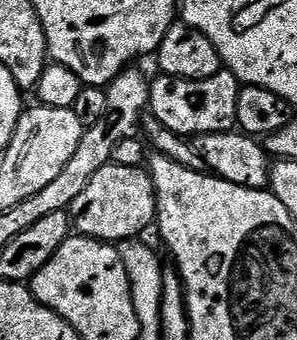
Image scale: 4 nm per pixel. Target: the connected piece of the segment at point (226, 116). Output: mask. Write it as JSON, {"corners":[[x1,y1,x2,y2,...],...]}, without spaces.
{"corners":[[220,70,213,78,205,78,204,80,182,80,162,74,156,75,156,77,151,80,149,112,150,115,155,115,169,131,176,132,179,136,198,138,210,132,229,132,236,127,237,98,241,85,234,72]]}

